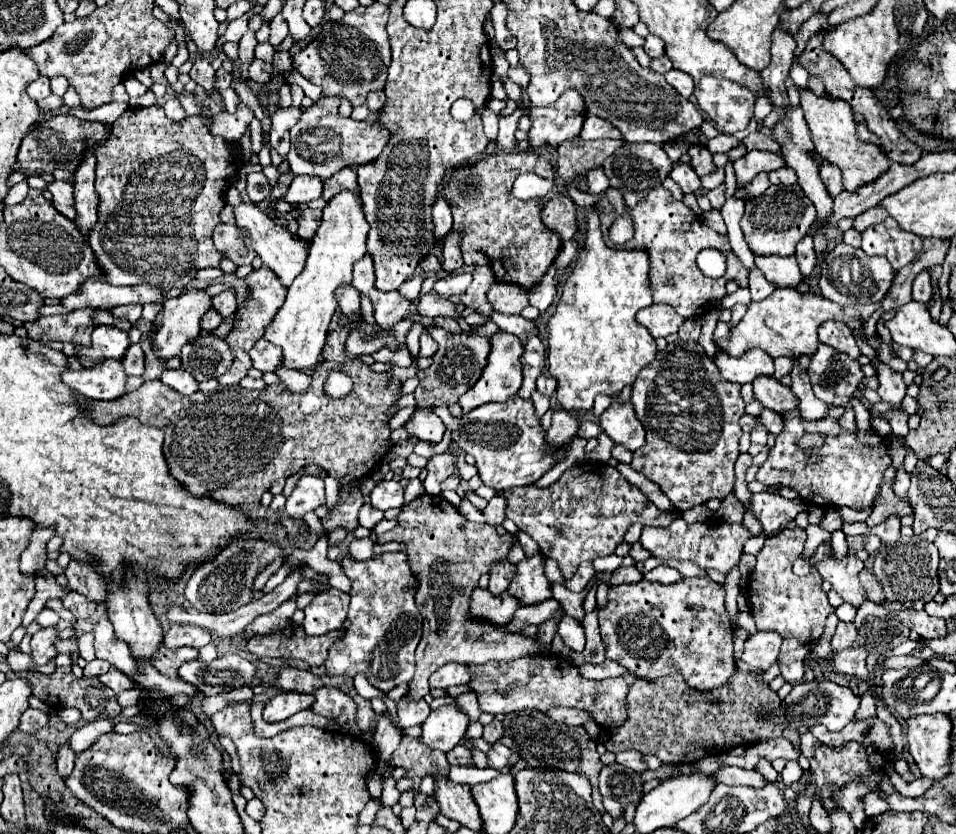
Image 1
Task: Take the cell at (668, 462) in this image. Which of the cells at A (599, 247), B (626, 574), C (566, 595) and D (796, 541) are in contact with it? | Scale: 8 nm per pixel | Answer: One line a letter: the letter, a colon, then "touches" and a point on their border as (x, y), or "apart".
A: touches (644, 368)
B: apart
C: apart
D: apart

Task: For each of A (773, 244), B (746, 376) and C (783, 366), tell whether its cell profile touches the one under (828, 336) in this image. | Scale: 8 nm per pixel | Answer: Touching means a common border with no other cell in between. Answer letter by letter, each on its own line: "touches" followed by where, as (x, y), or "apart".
A: apart
B: apart
C: apart

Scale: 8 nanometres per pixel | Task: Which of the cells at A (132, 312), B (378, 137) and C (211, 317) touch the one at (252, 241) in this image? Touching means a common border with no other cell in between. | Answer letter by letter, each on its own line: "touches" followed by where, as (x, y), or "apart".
A: apart
B: apart
C: apart

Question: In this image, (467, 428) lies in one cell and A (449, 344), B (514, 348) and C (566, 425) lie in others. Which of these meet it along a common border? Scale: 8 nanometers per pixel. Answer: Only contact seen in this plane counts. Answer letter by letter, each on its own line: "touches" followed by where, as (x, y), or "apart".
A: touches (440, 405)
B: touches (489, 403)
C: touches (552, 444)

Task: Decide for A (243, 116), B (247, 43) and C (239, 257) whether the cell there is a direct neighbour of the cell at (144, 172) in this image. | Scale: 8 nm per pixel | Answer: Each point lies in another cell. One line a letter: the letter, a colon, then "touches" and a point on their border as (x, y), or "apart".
A: touches (220, 136)
B: apart
C: touches (213, 243)

